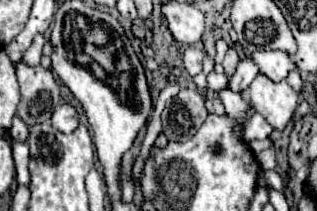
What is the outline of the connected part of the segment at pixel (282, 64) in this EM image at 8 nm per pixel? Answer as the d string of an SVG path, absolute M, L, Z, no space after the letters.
M256 51L252 55L252 61L258 65L260 73L266 75L272 81L282 81L290 69L294 69L294 63L290 55L282 51Z

